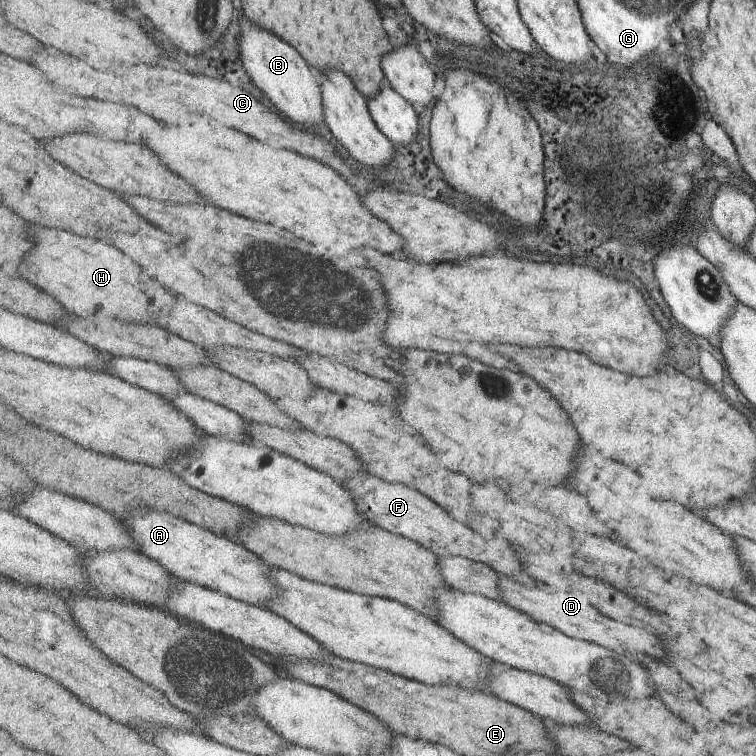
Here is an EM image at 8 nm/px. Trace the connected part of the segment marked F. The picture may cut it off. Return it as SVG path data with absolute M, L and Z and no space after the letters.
M359 474L359 476L361 476L361 480L347 480L347 482L340 483L345 488L351 488L351 492L357 500L359 512L364 515L364 518L371 520L374 526L421 543L427 547L427 550L435 552L441 558L467 556L471 560L481 562L481 554L487 552L487 540L481 534L473 532L463 522L457 522L431 498L427 498L425 494L421 494L409 486L403 486L403 484L389 484L389 482L369 476L369 474Z

